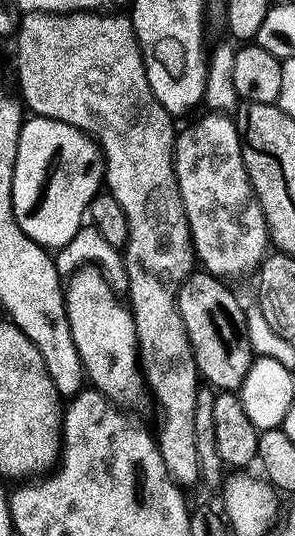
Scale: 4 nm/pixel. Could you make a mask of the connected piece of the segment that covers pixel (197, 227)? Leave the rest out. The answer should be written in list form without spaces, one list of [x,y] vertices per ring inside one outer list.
[[[206,112],[186,131],[179,133],[174,140],[174,175],[178,178],[178,191],[184,204],[184,212],[190,225],[190,239],[194,241],[194,257],[205,273],[216,278],[231,280],[241,274],[257,271],[268,253],[270,233],[264,220],[258,198],[248,180],[242,155],[242,135],[240,126],[233,122],[226,112]]]

